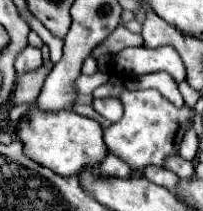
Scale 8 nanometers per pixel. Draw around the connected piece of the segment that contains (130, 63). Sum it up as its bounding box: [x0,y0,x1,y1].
[112,47,184,83]

